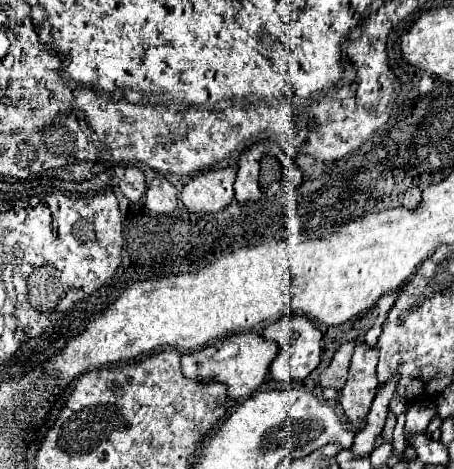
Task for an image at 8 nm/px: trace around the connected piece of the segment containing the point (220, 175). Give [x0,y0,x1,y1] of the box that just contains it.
[182,166,237,213]

